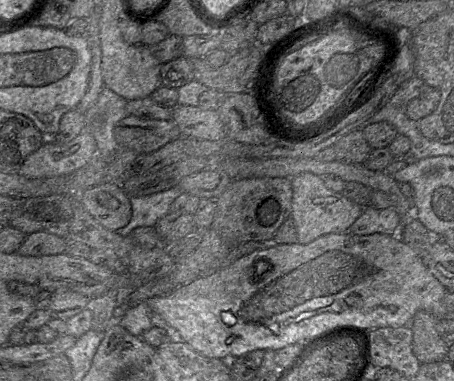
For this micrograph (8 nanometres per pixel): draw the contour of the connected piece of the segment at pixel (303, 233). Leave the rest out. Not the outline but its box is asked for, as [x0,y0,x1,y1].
[290,172,364,244]

